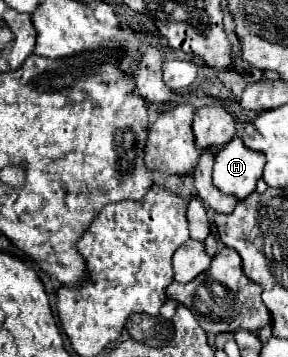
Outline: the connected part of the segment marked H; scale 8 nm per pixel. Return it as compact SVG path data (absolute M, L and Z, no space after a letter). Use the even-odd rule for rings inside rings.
M236 135L216 155L214 163L214 185L220 191L232 193L238 199L246 199L256 191L256 183L264 171L264 153L244 145L242 137Z

